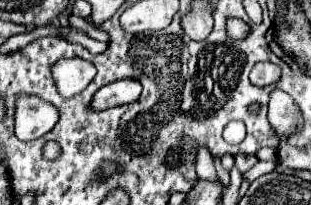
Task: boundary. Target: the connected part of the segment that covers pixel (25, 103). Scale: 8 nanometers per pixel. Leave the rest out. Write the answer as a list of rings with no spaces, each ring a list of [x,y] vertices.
[[[20,97],[16,103],[16,137],[32,141],[46,135],[58,121],[58,111],[52,103],[36,97]]]

